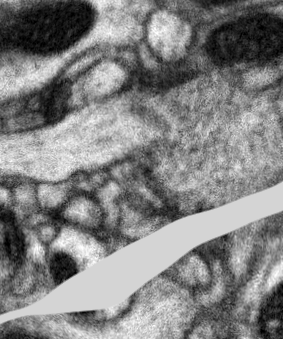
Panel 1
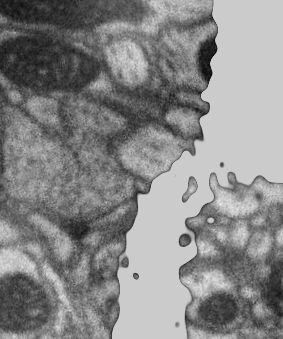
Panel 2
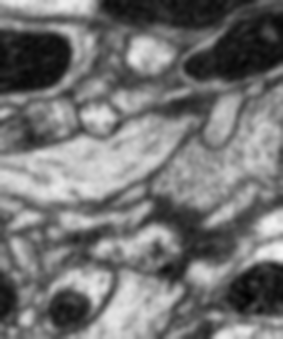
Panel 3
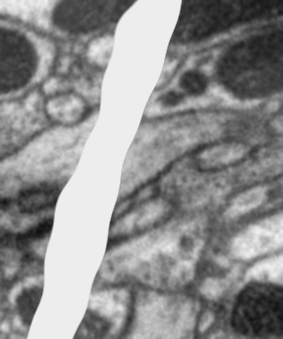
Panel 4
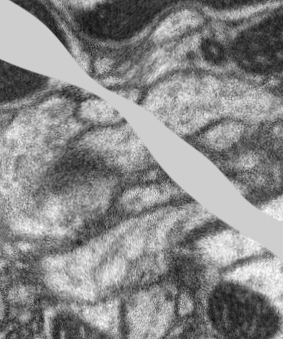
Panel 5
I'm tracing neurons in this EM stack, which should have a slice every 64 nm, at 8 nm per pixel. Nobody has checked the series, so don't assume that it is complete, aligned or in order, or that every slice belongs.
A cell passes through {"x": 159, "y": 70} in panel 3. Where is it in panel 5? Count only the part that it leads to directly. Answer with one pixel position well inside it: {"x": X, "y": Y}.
{"x": 176, "y": 23}

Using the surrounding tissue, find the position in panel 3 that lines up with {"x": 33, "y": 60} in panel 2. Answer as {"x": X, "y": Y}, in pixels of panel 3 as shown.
{"x": 252, "y": 43}

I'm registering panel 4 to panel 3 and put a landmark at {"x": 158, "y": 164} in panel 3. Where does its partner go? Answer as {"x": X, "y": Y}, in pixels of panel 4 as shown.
{"x": 152, "y": 175}

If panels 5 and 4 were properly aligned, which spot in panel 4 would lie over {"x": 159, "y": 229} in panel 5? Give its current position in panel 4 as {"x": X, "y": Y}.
{"x": 175, "y": 233}

